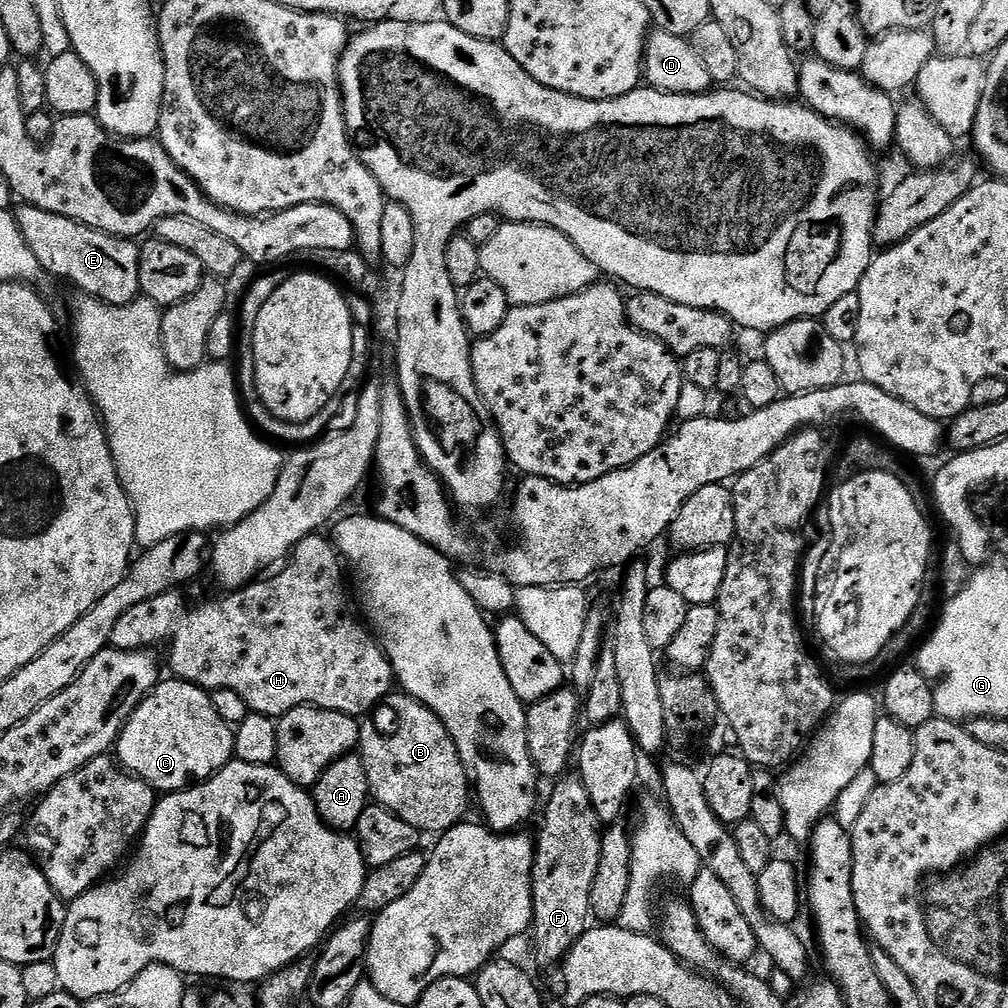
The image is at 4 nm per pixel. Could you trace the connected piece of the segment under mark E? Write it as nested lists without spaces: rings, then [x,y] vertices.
[[[25,203],[15,209],[14,215],[26,246],[30,246],[47,275],[49,272],[60,280],[69,280],[83,295],[93,296],[103,304],[131,304],[141,295],[140,244],[135,239],[120,239]]]

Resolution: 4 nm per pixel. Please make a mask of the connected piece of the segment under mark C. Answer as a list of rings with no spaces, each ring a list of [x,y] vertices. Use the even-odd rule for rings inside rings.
[[[164,678],[130,714],[116,739],[114,756],[121,768],[139,776],[157,793],[180,792],[231,764],[235,737],[233,725],[218,718],[205,689],[185,680]]]

